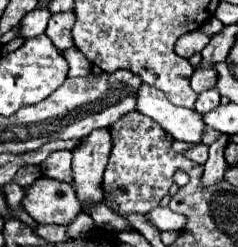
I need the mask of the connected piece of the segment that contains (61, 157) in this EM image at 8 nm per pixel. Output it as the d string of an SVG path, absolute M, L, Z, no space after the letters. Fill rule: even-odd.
M56 150L52 152L44 162L42 162L42 172L48 178L72 184L72 168L70 168L70 160L72 160L72 152L70 150Z

